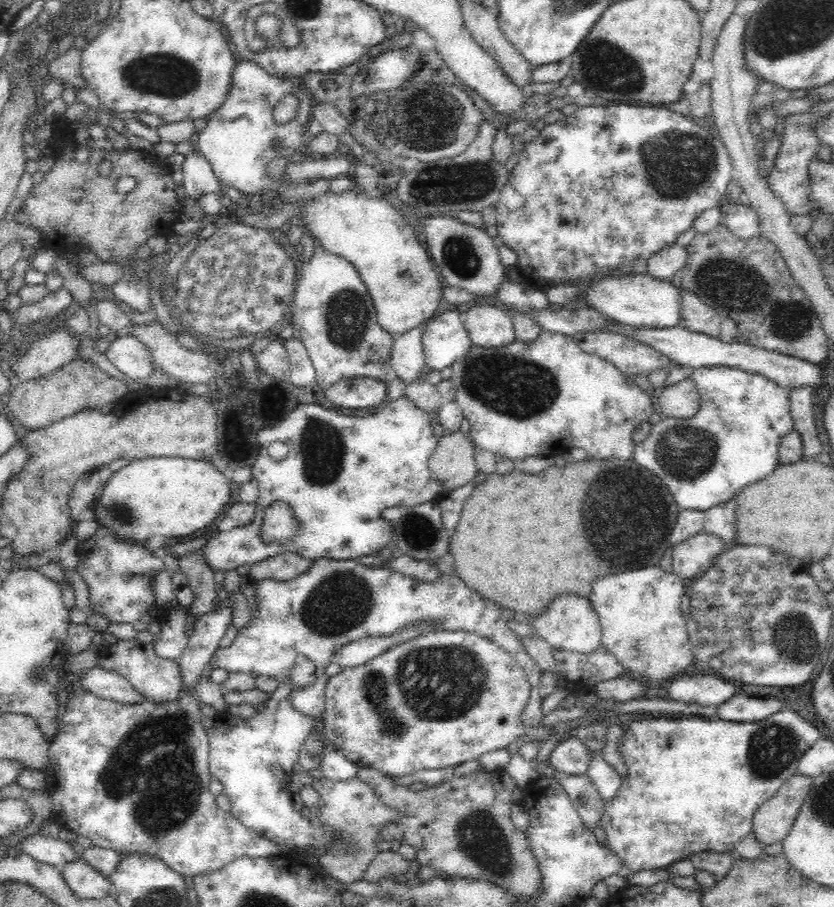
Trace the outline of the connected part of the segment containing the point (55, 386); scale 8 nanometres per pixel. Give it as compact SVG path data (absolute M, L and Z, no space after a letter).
M74 359L50 374L26 382L16 382L6 408L30 431L50 426L53 422L85 409L100 409L108 402L127 397L130 390L121 380L110 376L102 367L84 359Z

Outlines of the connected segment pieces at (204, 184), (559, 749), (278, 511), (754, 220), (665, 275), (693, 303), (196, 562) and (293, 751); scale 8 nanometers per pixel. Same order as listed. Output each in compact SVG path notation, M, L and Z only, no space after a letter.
M193 147L188 154L184 156L181 166L183 172L183 187L186 196L197 198L200 194L210 192L223 192L223 187L218 183L218 179L212 174L211 164L207 158Z
M579 734L563 738L550 752L547 762L556 772L576 776L585 774L590 753Z
M278 500L264 510L260 539L264 543L283 543L300 532L300 523L288 502Z
M740 202L726 206L722 215L722 224L732 234L743 239L759 234L759 220L756 211Z
M674 243L647 260L646 273L660 280L670 280L684 266L686 260L685 247Z
M680 291L682 328L708 335L724 343L735 343L741 340L735 322L722 316L715 308L702 302L696 294L690 291Z
M203 549L199 556L197 555L185 555L176 560L174 566L178 566L178 569L187 579L188 585L194 592L194 602L189 606L189 612L187 613L187 634L192 634L194 625L192 622L200 616L200 614L206 614L207 612L214 611L214 604L217 598L217 584L214 578L214 570L210 568L207 560L203 557Z
M298 655L291 672L289 683L279 683L278 688L267 700L266 706L250 718L237 717L229 712L218 713L211 728L207 729L209 738L209 760L208 771L210 776L222 783L223 793L228 797L229 812L234 813L234 818L242 821L244 826L252 829L256 834L273 840L276 844L284 844L294 849L318 848L318 852L324 854L332 844L332 831L328 827L315 826L312 822L304 819L292 807L292 793L288 789L292 766L298 762L298 754L304 741L311 734L314 719L299 713L288 701L288 694L292 684L307 685L314 681L314 663L306 659L304 655Z

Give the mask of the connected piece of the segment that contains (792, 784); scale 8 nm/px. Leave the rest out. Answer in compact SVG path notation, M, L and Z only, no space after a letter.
M796 773L784 782L772 798L765 800L756 809L756 812L753 814L751 832L758 842L765 846L781 842L781 840L786 838L786 835L790 832L790 828L792 828L792 824L794 824L794 818L796 818L800 806L802 806L811 790L813 779L811 776Z

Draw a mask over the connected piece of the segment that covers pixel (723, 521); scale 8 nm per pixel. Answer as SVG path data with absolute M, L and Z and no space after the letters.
M736 501L719 503L704 514L704 531L719 536L726 544L732 545L736 536Z

